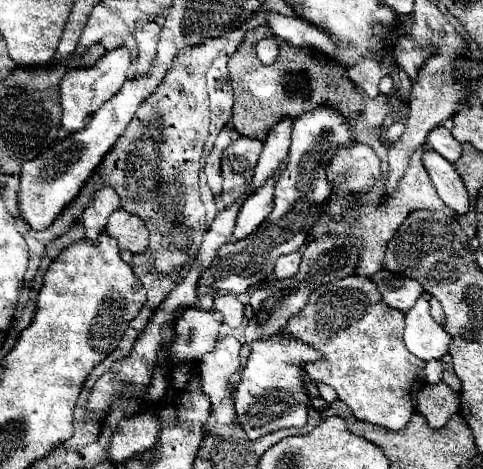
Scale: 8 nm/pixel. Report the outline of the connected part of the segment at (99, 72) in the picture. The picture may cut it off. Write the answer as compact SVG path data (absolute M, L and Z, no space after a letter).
M116 48L106 52L96 66L90 68L70 68L64 74L64 80L60 80L60 94L62 94L62 128L66 134L72 134L80 128L84 128L86 116L92 116L112 94L116 94L122 84L126 82L126 72L130 68L130 52L126 48Z

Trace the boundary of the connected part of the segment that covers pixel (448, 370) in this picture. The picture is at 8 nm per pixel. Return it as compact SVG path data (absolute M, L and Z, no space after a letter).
M446 354L444 358L442 358L442 364L444 364L444 376L442 376L442 380L452 388L452 390L460 390L460 380L458 380L458 376L454 374L454 370L452 370L452 358Z

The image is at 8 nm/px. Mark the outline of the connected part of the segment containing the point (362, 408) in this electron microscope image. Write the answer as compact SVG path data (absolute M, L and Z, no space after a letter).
M348 276L348 278L344 278L344 280L334 280L332 284L324 284L324 288L316 288L316 292L312 292L308 304L306 304L292 320L288 320L288 324L286 324L284 330L286 330L286 332L292 332L296 338L304 340L306 344L318 348L318 350L326 356L324 360L318 360L318 362L314 362L314 364L306 364L306 366L304 366L304 368L306 368L306 374L308 374L312 380L318 380L318 382L324 382L324 384L332 386L332 388L336 390L338 398L340 398L342 402L346 402L346 404L352 408L352 412L354 412L354 416L356 416L358 420L364 420L364 422L370 422L370 424L376 424L376 426L384 426L384 428L390 428L390 430L400 430L400 428L404 428L404 426L408 424L410 416L416 412L414 402L416 402L418 390L426 386L426 376L424 376L424 366L426 366L426 362L406 350L404 340L402 340L404 316L402 316L400 310L390 308L388 304L384 304L384 300L380 298L378 288L374 288L374 286L376 286L376 282L372 282L372 280L366 278L366 276Z

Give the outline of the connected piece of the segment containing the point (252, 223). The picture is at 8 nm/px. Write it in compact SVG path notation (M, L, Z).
M272 176L272 180L266 180L264 188L256 188L256 192L252 192L244 200L236 218L234 240L242 240L250 236L264 222L268 212L272 212L274 192L276 192L276 176Z

